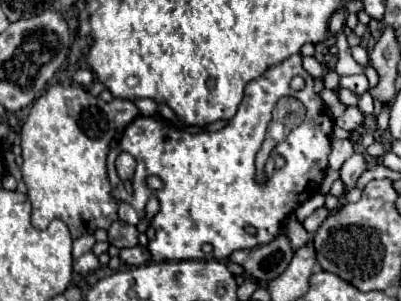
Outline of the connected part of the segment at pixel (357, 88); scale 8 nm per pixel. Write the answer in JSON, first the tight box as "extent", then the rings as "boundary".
{"extent":[340,75,368,95],"boundary":[[[350,75],[350,77],[342,77],[340,79],[340,87],[346,87],[358,95],[362,95],[368,89],[368,79],[366,75]]]}

